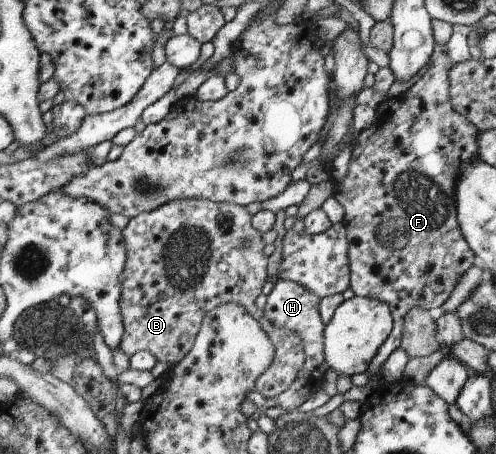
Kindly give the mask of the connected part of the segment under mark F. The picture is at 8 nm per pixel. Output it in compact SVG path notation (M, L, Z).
M435 45L435 52L431 58L430 68L426 74L413 86L410 87L406 93L397 98L390 98L384 101L377 107L377 121L370 127L370 137L368 131L362 131L358 138L352 145L352 158L349 164L348 175L342 182L338 183L338 191L334 198L343 206L345 210L345 217L342 222L343 227L347 232L348 243L348 262L349 262L349 288L354 292L354 296L370 297L386 302L391 306L391 315L394 317L394 329L388 337L387 341L380 347L378 354L372 359L370 366L366 372L369 372L368 385L372 387L373 381L379 379L381 366L386 362L386 359L397 349L401 348L400 332L403 329L404 319L412 308L420 307L424 310L434 311L439 309L451 297L453 290L459 283L460 279L473 267L477 260L475 253L467 241L464 241L464 234L460 230L458 221L458 199L455 193L458 188L459 175L464 169L478 159L478 147L476 147L476 137L478 131L476 127L467 121L466 117L458 113L451 105L450 95L450 72L454 65L446 54L446 47L444 45Z

